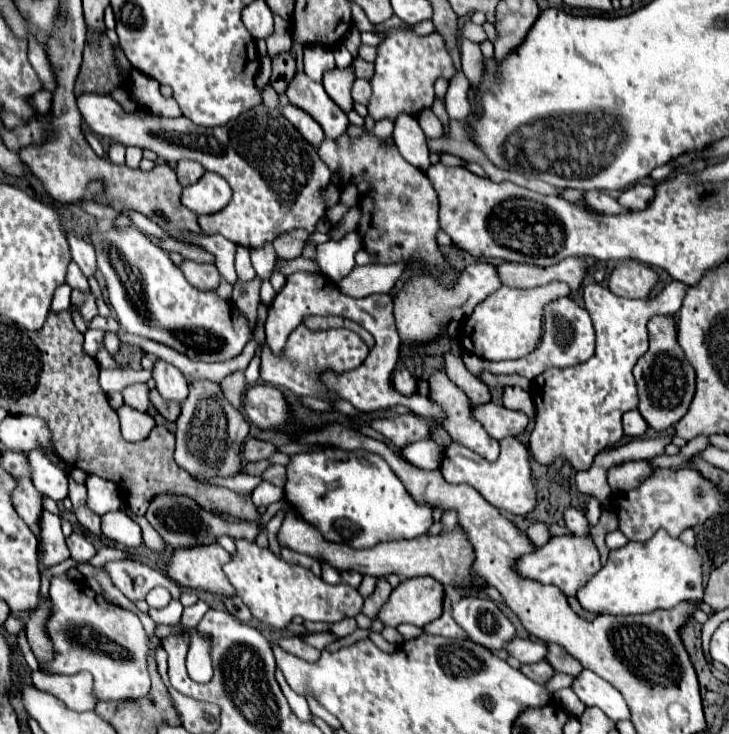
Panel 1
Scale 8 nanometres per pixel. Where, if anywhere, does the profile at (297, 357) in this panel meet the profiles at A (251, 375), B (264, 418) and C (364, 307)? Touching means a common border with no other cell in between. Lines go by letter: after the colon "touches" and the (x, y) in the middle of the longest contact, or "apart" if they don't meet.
A: touches (259, 368)
B: touches (271, 385)
C: touches (337, 372)

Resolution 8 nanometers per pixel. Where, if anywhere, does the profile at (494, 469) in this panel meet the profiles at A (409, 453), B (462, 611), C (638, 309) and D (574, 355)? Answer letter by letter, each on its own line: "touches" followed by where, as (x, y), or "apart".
A: touches (442, 460)
B: apart
C: touches (529, 452)
D: apart

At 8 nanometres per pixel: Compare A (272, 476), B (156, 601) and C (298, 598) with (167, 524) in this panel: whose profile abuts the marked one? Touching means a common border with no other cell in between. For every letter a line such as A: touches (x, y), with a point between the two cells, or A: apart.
A: apart
B: apart
C: touches (244, 538)

